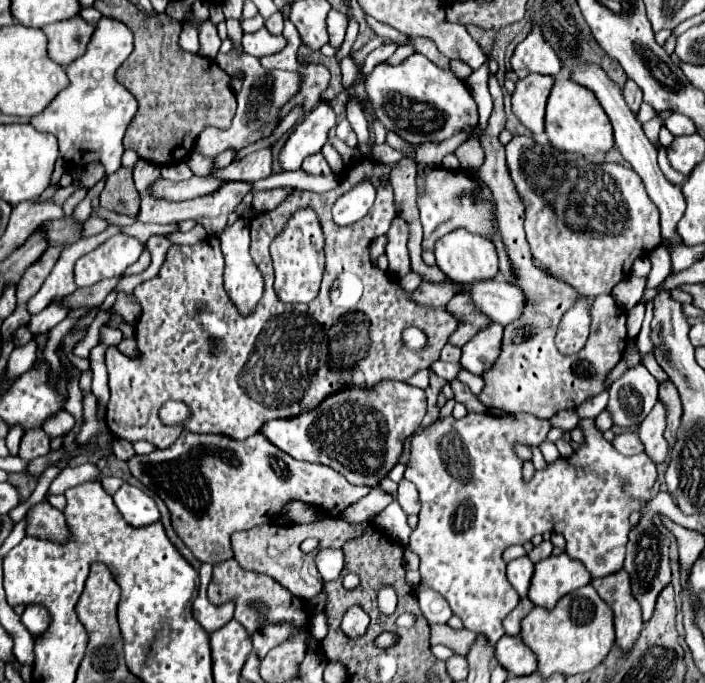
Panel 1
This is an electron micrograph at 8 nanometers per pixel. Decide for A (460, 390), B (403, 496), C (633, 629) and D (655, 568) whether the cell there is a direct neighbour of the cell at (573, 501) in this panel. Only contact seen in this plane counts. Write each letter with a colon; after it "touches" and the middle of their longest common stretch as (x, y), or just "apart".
A: touches (478, 412)
B: touches (417, 492)
C: touches (608, 574)
D: touches (625, 547)

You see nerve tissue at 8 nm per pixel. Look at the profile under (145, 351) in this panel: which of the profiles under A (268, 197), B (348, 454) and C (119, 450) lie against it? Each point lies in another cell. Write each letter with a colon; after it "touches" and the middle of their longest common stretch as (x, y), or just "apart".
A: touches (278, 204)
B: touches (328, 396)
C: touches (122, 439)

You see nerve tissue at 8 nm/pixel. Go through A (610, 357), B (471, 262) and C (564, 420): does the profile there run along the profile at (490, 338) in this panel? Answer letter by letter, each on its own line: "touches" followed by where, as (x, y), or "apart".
A: touches (499, 353)
B: apart
C: apart

